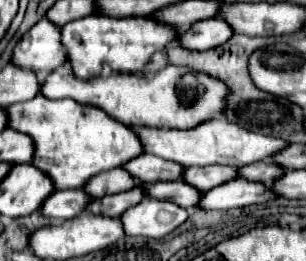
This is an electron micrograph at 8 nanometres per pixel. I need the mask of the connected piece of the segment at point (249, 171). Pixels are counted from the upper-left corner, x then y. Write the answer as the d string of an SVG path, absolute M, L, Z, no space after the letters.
M271 158L261 160L257 164L249 164L249 168L239 168L239 172L241 172L241 178L245 176L247 180L263 182L263 184L271 184L273 180L277 180L285 174L285 170L281 166L277 166L277 162L273 162Z

